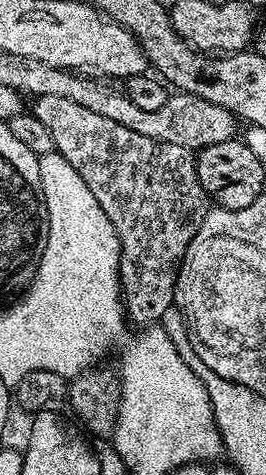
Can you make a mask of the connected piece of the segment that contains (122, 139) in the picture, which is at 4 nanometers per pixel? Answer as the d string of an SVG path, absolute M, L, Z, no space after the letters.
M38 94L32 99L32 102L31 113L37 117L39 124L43 124L43 128L47 128L47 132L53 141L54 151L61 154L63 160L67 160L67 164L71 164L71 168L75 168L75 172L79 172L79 176L83 176L83 180L91 188L95 200L99 200L98 207L103 208L106 221L110 222L115 228L119 244L121 245L121 296L124 309L127 311L128 321L130 323L138 322L136 325L141 328L156 323L174 305L177 268L181 264L181 257L185 255L187 244L191 244L191 240L195 236L195 232L199 228L199 224L202 218L204 218L207 209L207 195L204 188L200 186L196 176L194 155L179 144L156 142L151 140L151 136L139 136L139 132L131 132L131 128L123 128L123 124L115 124L115 120L107 120L107 116L99 116L96 112L91 112L71 100L63 100L63 96L43 96Z

